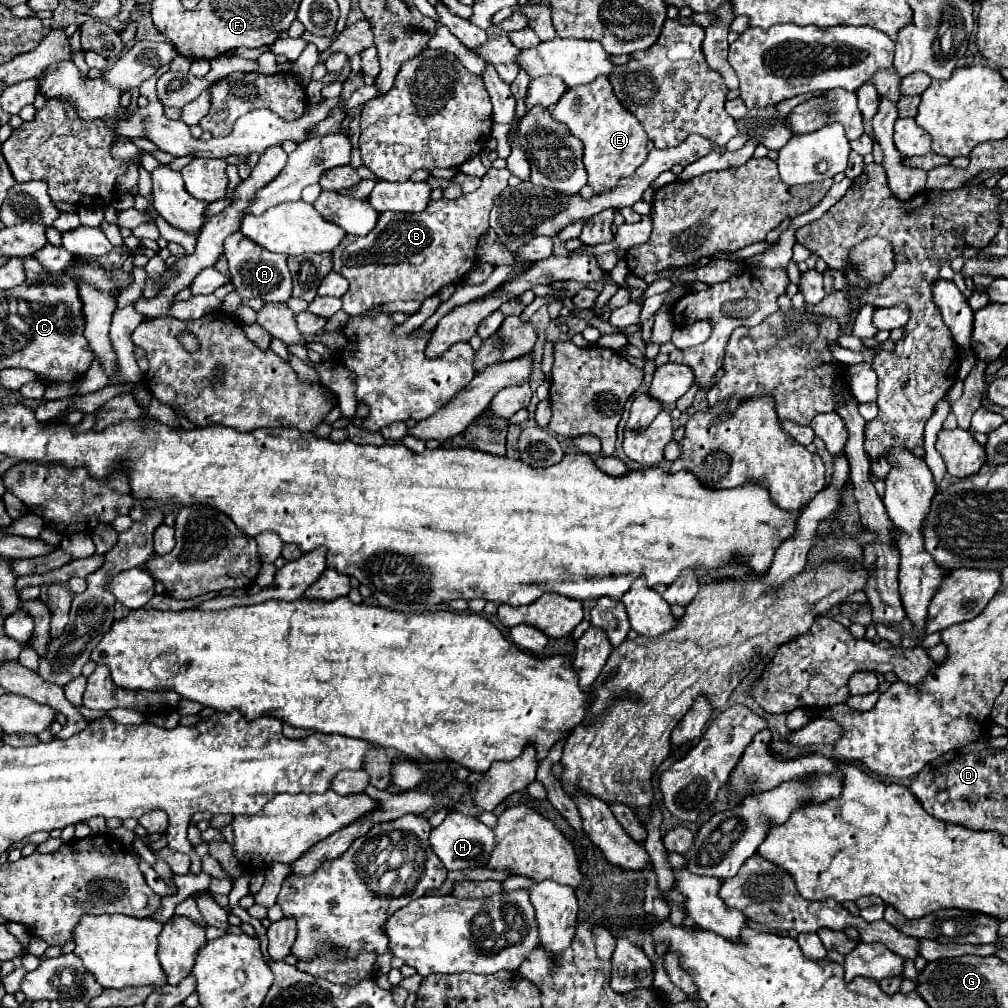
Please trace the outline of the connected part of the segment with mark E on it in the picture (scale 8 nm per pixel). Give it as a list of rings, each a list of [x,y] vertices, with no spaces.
[[[597,76],[589,84],[569,88],[553,108],[553,118],[567,124],[569,132],[583,142],[583,162],[595,194],[615,188],[617,182],[625,176],[631,176],[647,156],[645,146],[649,138],[645,136],[645,130],[641,124],[637,124],[637,118],[631,112],[625,112],[605,76]]]

